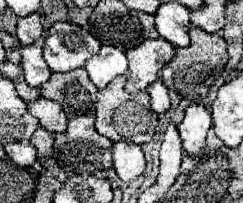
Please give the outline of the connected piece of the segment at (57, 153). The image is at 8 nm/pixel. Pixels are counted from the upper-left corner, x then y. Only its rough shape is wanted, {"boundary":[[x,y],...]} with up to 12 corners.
{"boundary":[[67,115],[53,157],[61,169],[93,175],[111,167],[113,143],[95,115]]}

